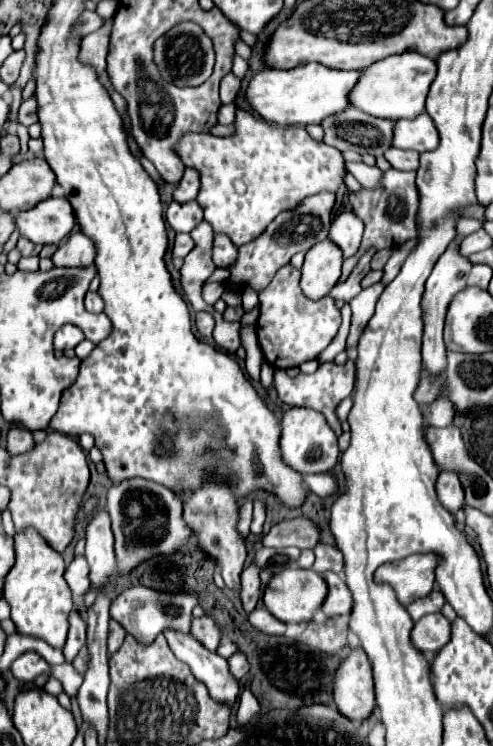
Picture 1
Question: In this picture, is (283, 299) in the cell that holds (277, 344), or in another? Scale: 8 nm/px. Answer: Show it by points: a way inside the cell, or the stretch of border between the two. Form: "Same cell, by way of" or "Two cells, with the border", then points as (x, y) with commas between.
Same cell, by way of (277, 318)

